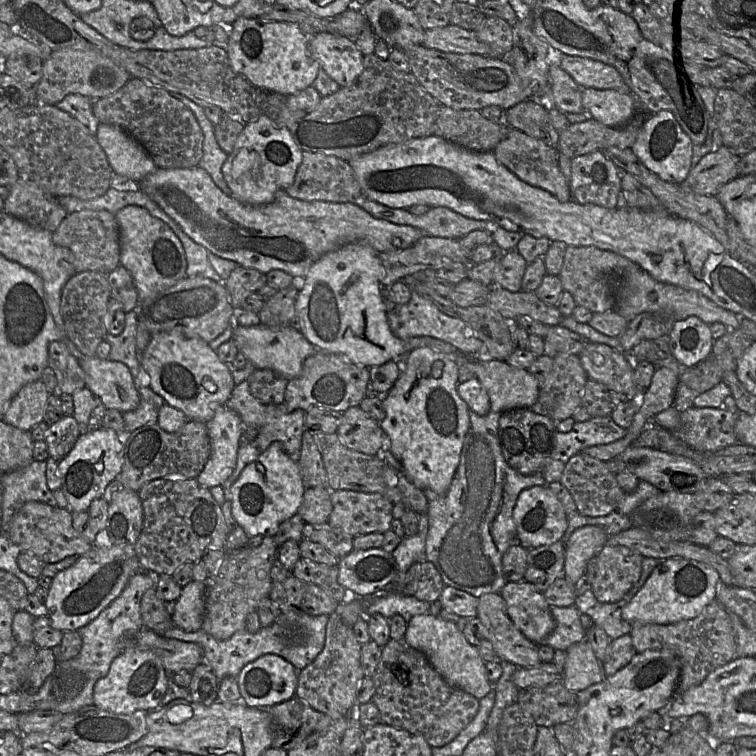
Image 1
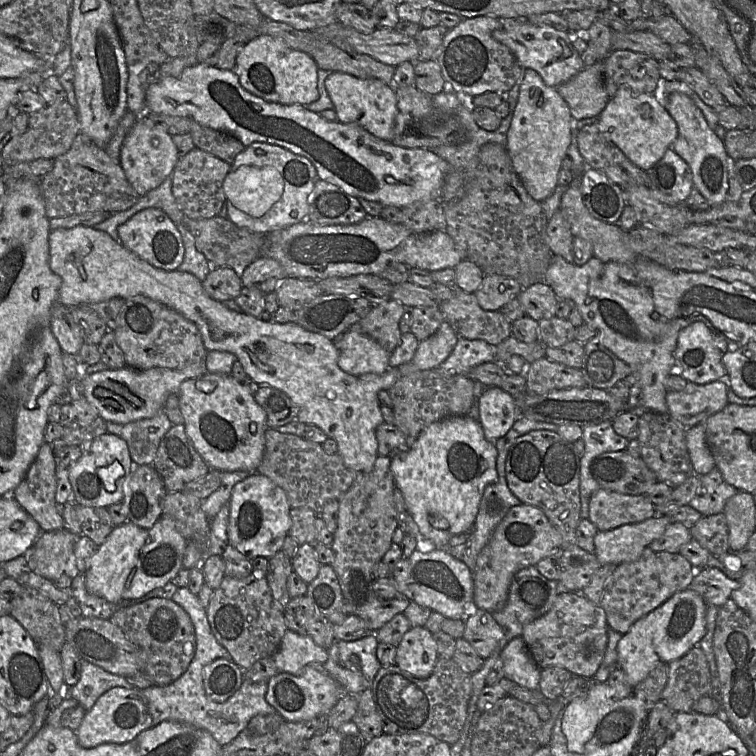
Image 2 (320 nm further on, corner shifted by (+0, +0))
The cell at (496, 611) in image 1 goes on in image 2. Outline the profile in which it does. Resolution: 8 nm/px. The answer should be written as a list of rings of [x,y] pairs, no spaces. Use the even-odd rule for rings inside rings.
[[[478,608],[474,614],[466,616],[464,624],[463,638],[484,660],[490,657],[497,647],[505,647],[503,628],[486,610]]]

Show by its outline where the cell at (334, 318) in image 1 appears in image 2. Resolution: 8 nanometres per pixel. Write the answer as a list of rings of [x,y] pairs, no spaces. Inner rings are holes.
[[[358,323],[334,342],[339,351],[338,366],[347,374],[353,376],[383,374],[389,368],[391,353],[363,333]]]

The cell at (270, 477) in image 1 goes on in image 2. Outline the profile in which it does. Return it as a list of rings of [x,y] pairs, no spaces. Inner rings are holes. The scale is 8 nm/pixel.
[[[250,473],[235,484],[229,500],[228,544],[235,547],[249,560],[258,556],[271,558],[282,549],[292,525],[290,504],[285,491],[267,476]]]

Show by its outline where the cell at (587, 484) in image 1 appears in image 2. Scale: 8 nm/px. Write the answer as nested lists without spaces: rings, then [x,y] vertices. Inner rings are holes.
[[[600,487],[589,501],[588,519],[599,531],[608,531],[623,525],[639,523],[656,515],[655,505],[645,495],[626,495]]]

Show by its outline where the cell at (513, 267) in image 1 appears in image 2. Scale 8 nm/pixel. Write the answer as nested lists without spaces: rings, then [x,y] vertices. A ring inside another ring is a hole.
[[[485,274],[480,287],[474,292],[479,306],[486,311],[500,311],[522,290],[520,283],[510,277]]]

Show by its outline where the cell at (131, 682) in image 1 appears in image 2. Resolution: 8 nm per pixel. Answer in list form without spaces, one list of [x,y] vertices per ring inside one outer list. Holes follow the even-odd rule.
[[[114,687],[103,693],[93,707],[86,712],[75,731],[83,748],[93,748],[105,743],[123,744],[133,740],[139,733],[152,727],[152,717],[136,687]]]

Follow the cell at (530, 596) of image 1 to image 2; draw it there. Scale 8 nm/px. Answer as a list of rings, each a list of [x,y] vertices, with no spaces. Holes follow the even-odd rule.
[[[562,592],[547,613],[525,625],[521,638],[540,669],[560,667],[567,669],[574,676],[594,678],[604,659],[608,642],[608,629],[606,614],[600,605],[595,605],[578,592]]]

